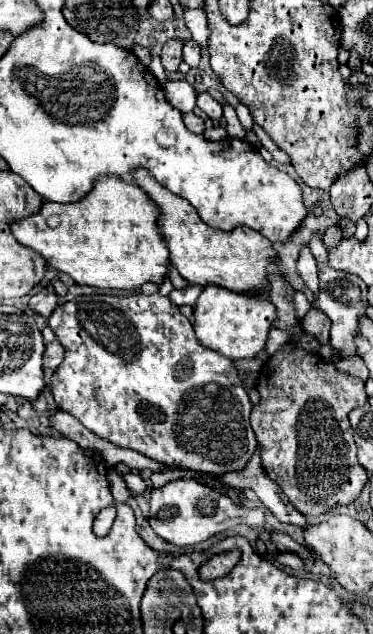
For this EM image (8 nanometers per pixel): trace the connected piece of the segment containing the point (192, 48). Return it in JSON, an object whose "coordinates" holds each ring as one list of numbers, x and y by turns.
{"coordinates":[[186,40,184,42,184,62,190,68,196,68,200,62,200,46,194,40]]}

